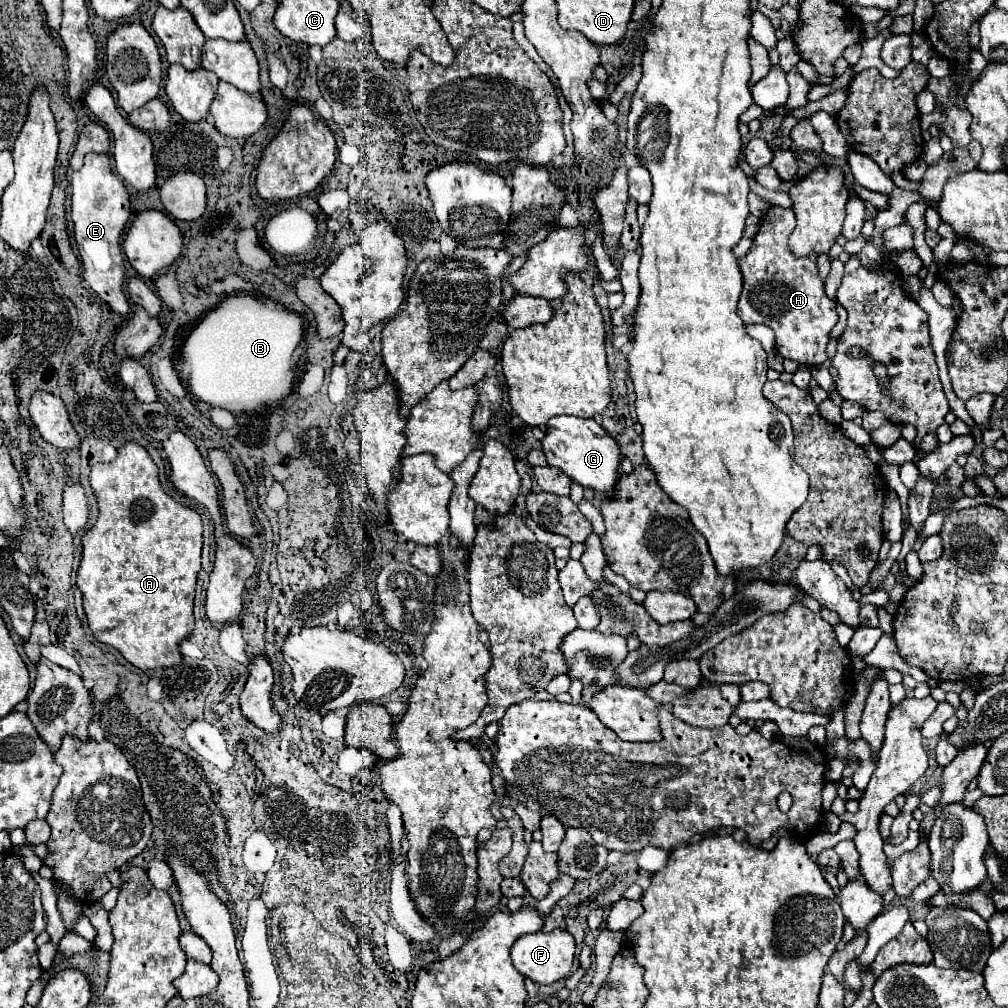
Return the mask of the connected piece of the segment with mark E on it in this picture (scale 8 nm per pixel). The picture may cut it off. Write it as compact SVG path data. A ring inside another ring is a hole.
M87 154L81 170L71 174L71 218L75 226L75 246L83 262L83 280L97 296L109 304L117 314L129 314L129 302L123 294L123 252L121 234L131 216L129 192L123 182L113 174L107 154Z

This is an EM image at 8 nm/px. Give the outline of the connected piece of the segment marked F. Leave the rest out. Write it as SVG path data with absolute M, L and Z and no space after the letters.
M553 930L553 932L535 932L521 936L513 948L511 958L515 968L535 984L553 984L557 980L565 980L571 972L575 956L575 940L567 930Z

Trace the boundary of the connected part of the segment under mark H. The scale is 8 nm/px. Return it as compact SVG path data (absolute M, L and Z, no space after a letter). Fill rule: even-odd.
M771 206L761 220L751 250L739 258L743 272L743 292L739 316L745 324L767 324L775 332L775 348L783 358L799 364L819 366L827 360L825 348L829 332L837 324L835 300L827 298L817 270L817 256L795 258L787 238L795 228L795 214L789 208Z

